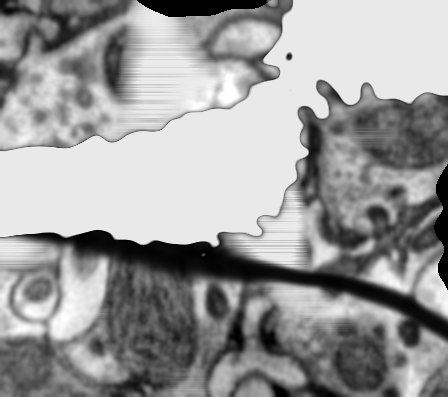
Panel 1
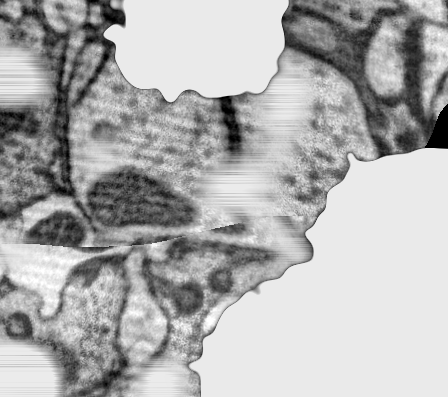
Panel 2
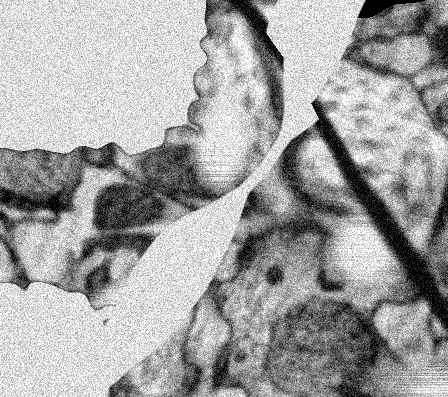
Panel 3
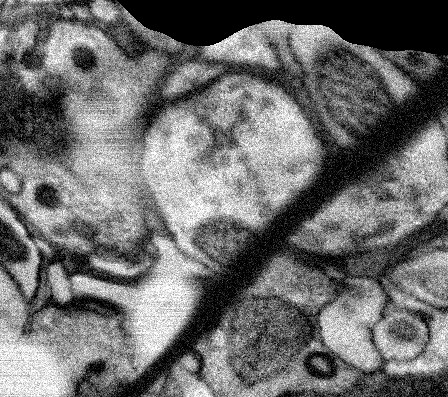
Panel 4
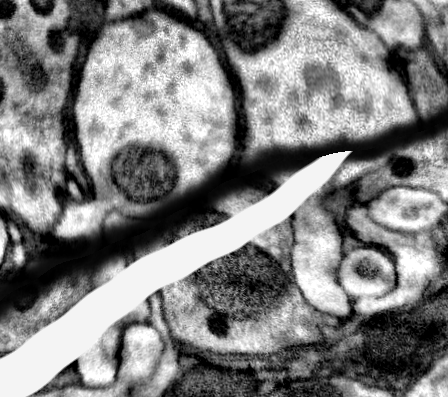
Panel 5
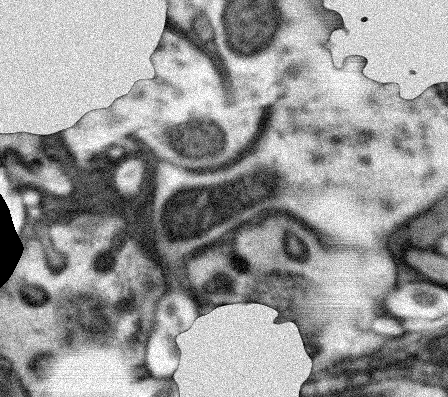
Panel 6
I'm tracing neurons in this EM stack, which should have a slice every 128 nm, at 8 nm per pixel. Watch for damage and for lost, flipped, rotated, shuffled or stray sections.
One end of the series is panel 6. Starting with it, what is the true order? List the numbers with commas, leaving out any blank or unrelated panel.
6, 5, 4, 1, 3, 2

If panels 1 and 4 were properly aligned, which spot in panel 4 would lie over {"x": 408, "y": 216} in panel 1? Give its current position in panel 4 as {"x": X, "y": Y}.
{"x": 35, "y": 223}

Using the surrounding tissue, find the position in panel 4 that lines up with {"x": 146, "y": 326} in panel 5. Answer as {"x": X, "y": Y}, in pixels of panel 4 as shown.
{"x": 186, "y": 393}

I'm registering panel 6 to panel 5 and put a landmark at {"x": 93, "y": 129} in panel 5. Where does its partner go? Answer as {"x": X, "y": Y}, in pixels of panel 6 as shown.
{"x": 85, "y": 128}

